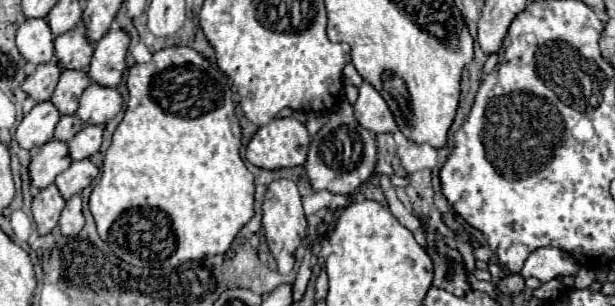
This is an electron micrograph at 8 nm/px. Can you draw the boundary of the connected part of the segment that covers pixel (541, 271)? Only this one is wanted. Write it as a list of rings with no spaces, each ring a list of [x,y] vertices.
[[[538,248],[524,262],[522,276],[538,278],[540,282],[548,282],[558,276],[576,276],[580,270],[578,262],[564,250],[558,248]]]

